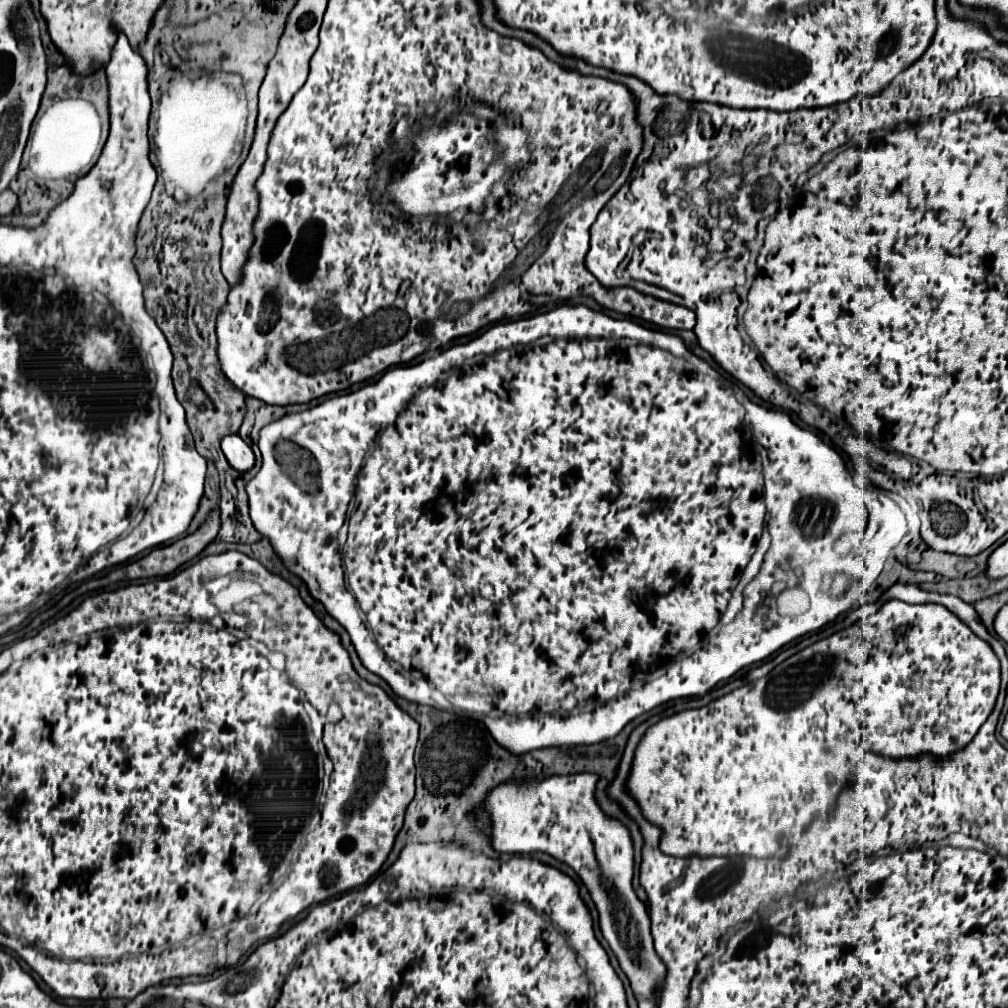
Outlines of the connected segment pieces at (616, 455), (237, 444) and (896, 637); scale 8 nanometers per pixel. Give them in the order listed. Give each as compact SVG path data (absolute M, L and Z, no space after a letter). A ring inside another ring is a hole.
M561 305L549 313L541 313L529 319L499 323L465 345L455 345L449 351L443 351L441 355L427 359L419 365L391 369L375 383L363 385L351 393L329 397L307 411L301 411L297 415L285 415L285 419L263 427L259 437L263 467L257 477L247 483L251 521L255 529L271 541L283 565L307 585L311 597L321 601L327 613L347 629L361 663L371 673L385 679L395 695L411 703L435 707L464 717L501 711L499 717L491 717L489 733L493 735L493 739L497 739L497 743L501 743L501 747L513 751L515 755L545 747L601 743L615 737L629 721L633 721L641 713L647 713L665 701L679 697L703 697L719 681L729 679L739 669L767 659L785 643L809 631L821 629L839 613L851 609L855 603L861 601L865 593L869 593L871 585L885 567L885 561L893 557L895 547L905 537L907 521L899 505L875 487L857 487L835 449L825 445L813 431L795 425L787 413L755 405L745 397L739 387L735 387L735 395L737 399L741 399L739 403L729 385L723 385L717 377L699 371L699 365L703 363L687 351L679 336L647 329L631 319L613 319L583 305ZM743 417L757 442L767 451L767 466L753 465L753 449L743 441ZM371 445L375 447L375 451L367 457L365 467L361 469L363 457ZM313 471L317 475L315 483L317 487L321 487L315 495L305 493L291 477L301 473L313 475ZM354 490L357 509L349 515L347 543L341 552L339 551L339 557L337 531L345 521L347 505ZM765 503L767 515L763 525ZM761 529L767 529L767 533L771 533L769 551L763 559L761 571L745 587L743 597L738 598L737 591L733 591L737 585L737 575L751 561L751 555L755 553L755 543L759 537L761 539ZM845 533L863 533L861 545L851 549L847 555L839 555L835 553L833 543L837 541L837 535ZM815 547L817 559L811 563L803 563L815 553ZM799 559L803 567L817 567L809 571L805 569L801 577L801 587L807 591L811 607L797 617L779 617L775 613L775 597L771 593L771 587L775 582L782 581L785 565L789 565L791 561L797 565ZM389 661L395 661L397 667L393 667ZM653 663L661 665L649 673L649 665ZM637 673L648 676L645 683L633 689L633 679Z
M227 435L221 441L221 449L223 449L229 465L233 469L237 469L239 473L245 473L255 465L255 455L253 455L251 447L239 435Z
M891 599L889 603L883 603L875 615L869 615L869 617L853 623L851 627L837 631L835 635L805 647L803 651L785 659L769 675L757 679L755 683L739 687L739 689L731 691L729 695L723 695L701 709L681 711L677 715L661 719L653 727L649 727L635 749L631 773L629 773L625 787L627 787L629 797L633 797L637 801L637 805L641 807L643 817L663 831L659 849L665 855L673 855L673 857L749 855L749 857L757 857L757 859L784 858L789 847L780 844L781 837L800 835L805 827L814 820L813 817L817 813L815 803L813 803L813 799L817 797L817 779L825 779L825 775L821 775L821 771L817 771L817 763L825 763L825 767L833 775L831 787L837 787L837 771L835 771L837 769L835 759L837 758L838 761L839 758L845 761L845 777L852 777L848 770L847 757L858 757L860 763L867 752L887 757L887 759L913 759L923 753L929 753L935 759L945 759L945 757L961 751L965 745L969 745L971 739L977 735L979 727L991 715L997 695L999 695L999 683L1001 683L999 675L1001 675L1001 665L999 665L997 655L989 647L989 643L985 643L983 639L973 635L973 631L969 631L969 627L965 627L965 623L961 623L961 619L957 619L957 615L953 615L947 607L933 605L933 603L909 605L905 601Z

